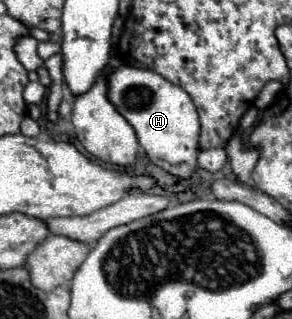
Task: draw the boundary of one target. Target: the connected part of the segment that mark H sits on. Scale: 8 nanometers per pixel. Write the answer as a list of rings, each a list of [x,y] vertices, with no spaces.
[[[119,66],[107,74],[109,100],[133,126],[149,160],[177,178],[191,178],[197,170],[199,118],[189,94],[153,70]]]

